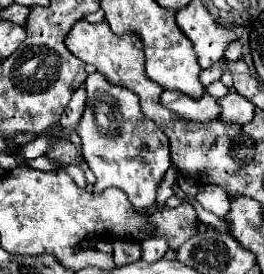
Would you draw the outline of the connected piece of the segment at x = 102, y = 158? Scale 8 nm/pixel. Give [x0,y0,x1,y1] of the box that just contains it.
[76,72,170,208]

